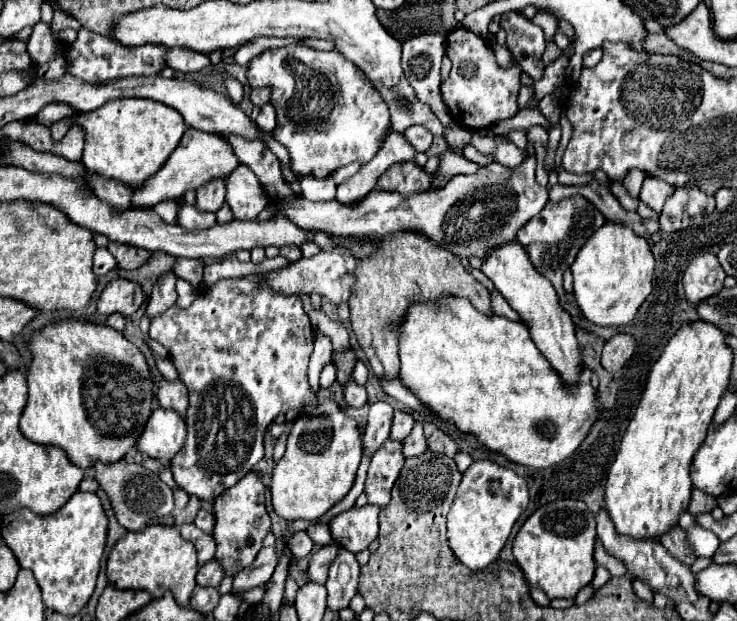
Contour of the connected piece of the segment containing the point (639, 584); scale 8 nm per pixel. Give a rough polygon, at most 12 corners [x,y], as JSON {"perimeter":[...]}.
{"perimeter":[[634,580],[634,592],[653,603],[653,592],[642,580]]}

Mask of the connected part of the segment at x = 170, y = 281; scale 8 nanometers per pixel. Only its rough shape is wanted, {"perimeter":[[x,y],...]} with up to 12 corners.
{"perimeter":[[174,272],[158,276],[146,314],[154,318],[176,304]]}

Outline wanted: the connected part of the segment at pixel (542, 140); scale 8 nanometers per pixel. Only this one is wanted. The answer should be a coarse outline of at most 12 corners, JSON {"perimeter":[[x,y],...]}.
{"perimeter":[[542,126],[528,128],[536,158],[546,156],[548,132]]}

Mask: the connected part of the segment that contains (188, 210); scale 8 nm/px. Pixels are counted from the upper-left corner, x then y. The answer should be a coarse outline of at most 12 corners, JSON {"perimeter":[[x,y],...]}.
{"perimeter":[[182,202],[178,224],[204,230],[216,224],[212,212]]}

